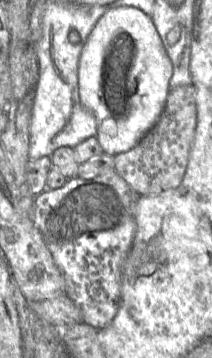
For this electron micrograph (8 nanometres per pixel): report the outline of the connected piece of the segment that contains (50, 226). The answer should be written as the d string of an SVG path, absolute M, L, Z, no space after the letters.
M115 169L105 171L93 179L70 178L62 187L46 190L34 196L32 208L34 225L41 233L55 264L63 275L64 295L72 300L82 313L81 323L102 329L112 322L118 312L122 270L136 232L134 205L138 196Z

